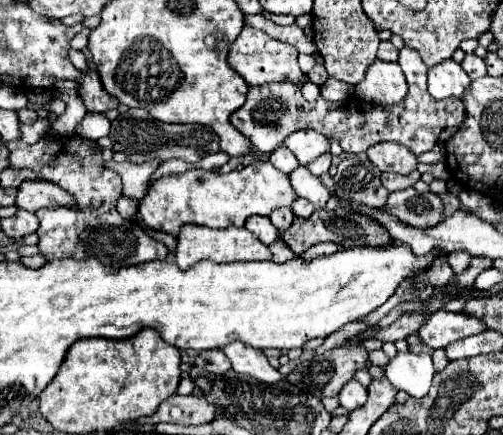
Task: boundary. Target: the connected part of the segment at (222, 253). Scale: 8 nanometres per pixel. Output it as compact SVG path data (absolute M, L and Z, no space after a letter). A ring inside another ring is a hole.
M186 224L180 230L178 236L178 248L176 248L176 264L182 270L188 270L200 260L214 260L214 262L248 262L248 260L272 260L272 252L266 244L262 244L254 234L250 234L246 228L224 228L224 230L212 230L206 226L194 226Z

